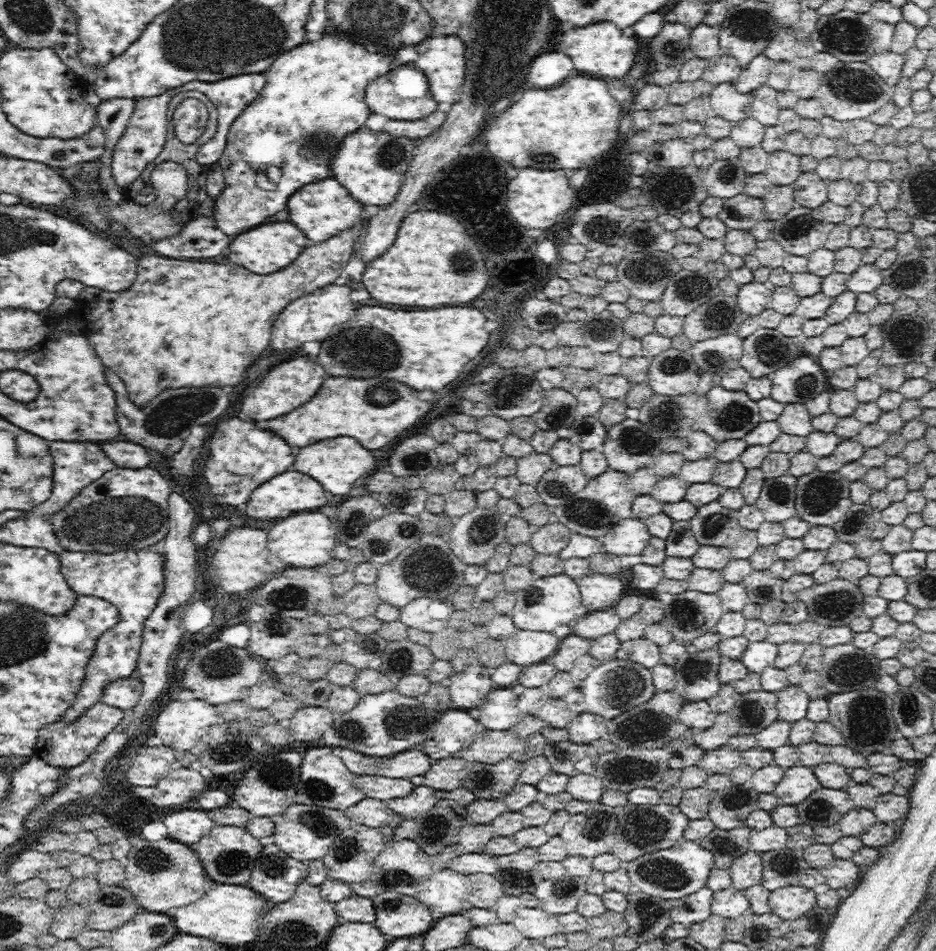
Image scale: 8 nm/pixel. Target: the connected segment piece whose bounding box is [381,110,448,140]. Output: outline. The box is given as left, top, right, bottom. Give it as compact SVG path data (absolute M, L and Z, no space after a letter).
M437 110L431 116L413 121L388 119L381 130L392 136L406 136L415 140L436 132L442 126L446 116L448 114Z

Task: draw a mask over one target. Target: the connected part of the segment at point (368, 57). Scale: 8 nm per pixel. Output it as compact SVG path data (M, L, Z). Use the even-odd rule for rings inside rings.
M332 29L320 40L306 41L302 46L296 46L278 56L274 64L263 73L266 86L262 94L254 98L231 124L224 152L217 160L225 178L224 192L215 200L214 217L218 228L224 234L234 236L240 230L244 232L252 226L258 226L264 216L268 216L268 210L270 216L284 210L288 198L304 184L328 178L330 162L348 132L356 132L358 128L364 127L364 122L371 114L370 108L364 102L366 86L370 81L382 77L382 74L387 74L396 65L394 62L394 53L372 48L368 43L352 42L342 36L342 32ZM270 168L280 168L282 172L280 180L274 180L274 184L272 180L268 180Z

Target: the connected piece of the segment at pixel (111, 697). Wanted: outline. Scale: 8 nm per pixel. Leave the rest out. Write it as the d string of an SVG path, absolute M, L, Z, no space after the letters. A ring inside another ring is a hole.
M117 678L104 687L100 701L126 711L138 704L141 692L142 683L140 679Z

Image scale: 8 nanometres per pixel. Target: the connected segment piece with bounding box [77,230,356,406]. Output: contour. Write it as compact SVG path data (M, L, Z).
M344 230L338 236L322 242L322 244L316 244L316 246L308 246L300 258L296 258L290 266L286 266L286 270L280 270L280 272L274 272L274 274L268 274L268 276L262 276L262 274L254 274L250 270L246 270L244 266L238 266L238 264L216 264L216 262L190 262L186 259L177 259L165 257L162 255L147 255L137 260L137 277L134 284L130 286L130 290L122 290L122 292L108 292L96 287L84 287L80 294L77 296L77 300L83 306L82 308L82 321L87 325L85 336L90 341L90 344L96 350L97 355L101 358L103 365L112 369L116 375L118 375L125 384L125 390L127 390L127 399L136 406L146 406L148 402L154 400L158 394L162 394L165 390L172 388L184 388L184 386L196 386L196 388L202 388L202 386L234 386L242 380L242 374L248 366L252 366L258 358L260 358L260 352L270 344L270 330L272 330L272 324L274 320L278 318L278 314L284 310L284 306L304 296L306 294L313 293L316 289L321 289L323 286L332 284L336 278L341 276L341 273L346 266L348 259L355 251L352 249L354 246L354 236L350 230Z

